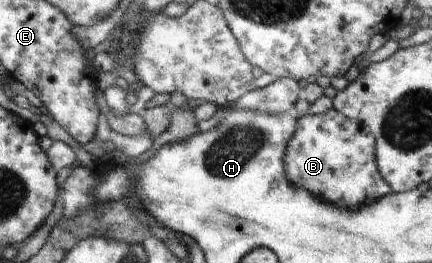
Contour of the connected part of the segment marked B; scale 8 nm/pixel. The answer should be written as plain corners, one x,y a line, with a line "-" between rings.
335,109
319,115
305,114
298,118
297,133
291,138
289,149
286,150
285,162
291,183
334,203
335,207
357,211
359,207
375,203
377,199
393,193
390,184
383,179
378,169
377,137
374,132
366,123
352,120

